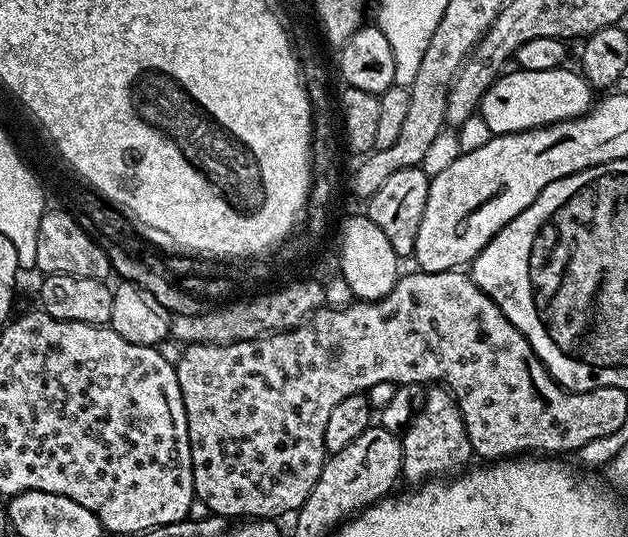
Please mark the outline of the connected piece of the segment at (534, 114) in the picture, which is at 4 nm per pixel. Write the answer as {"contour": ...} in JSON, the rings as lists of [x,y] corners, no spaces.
{"contour":[[[516,67],[513,73],[508,71],[497,77],[496,82],[484,93],[478,110],[490,133],[521,133],[527,129],[584,116],[594,104],[594,90],[583,73],[568,68],[526,71]]]}

